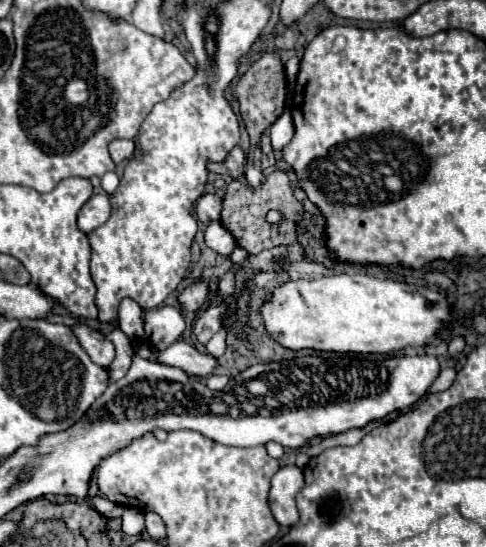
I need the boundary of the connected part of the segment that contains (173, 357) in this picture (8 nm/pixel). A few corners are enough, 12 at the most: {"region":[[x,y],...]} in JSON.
{"region":[[148,341],[138,355],[158,355],[160,363],[178,367],[192,377],[208,377],[218,367],[216,357],[176,341],[156,351]]}

